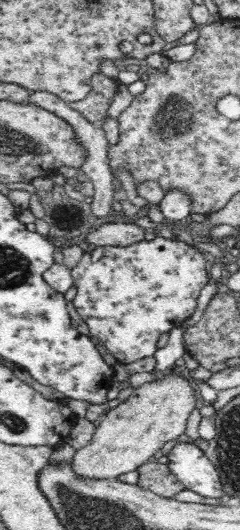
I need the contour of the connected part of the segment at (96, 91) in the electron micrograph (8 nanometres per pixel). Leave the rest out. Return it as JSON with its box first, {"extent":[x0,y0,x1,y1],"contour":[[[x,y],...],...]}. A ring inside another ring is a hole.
{"extent":[69,73,118,125],"contour":[[[98,73],[91,77],[88,95],[69,106],[79,111],[90,123],[97,125],[107,114],[112,98],[118,93],[118,85],[112,78]]]}

